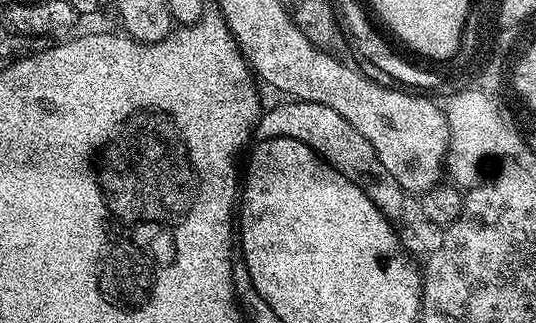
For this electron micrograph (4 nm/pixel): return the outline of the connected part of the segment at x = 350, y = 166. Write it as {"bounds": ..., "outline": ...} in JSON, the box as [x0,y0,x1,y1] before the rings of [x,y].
{"bounds":[266,103,405,239],"outline":[[[322,103],[306,104],[283,105],[276,113],[274,110],[267,118],[266,136],[271,139],[286,137],[300,146],[317,150],[330,163],[332,173],[354,193],[360,194],[363,201],[378,215],[392,238],[399,239],[399,224],[405,220],[405,197],[395,197],[391,181],[383,177],[383,169],[388,164],[375,150],[375,144],[342,113]]]}

